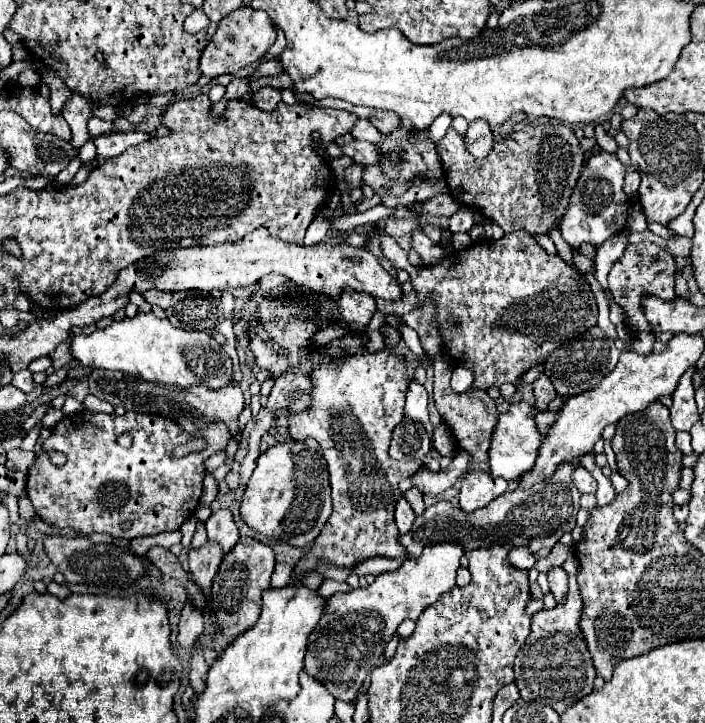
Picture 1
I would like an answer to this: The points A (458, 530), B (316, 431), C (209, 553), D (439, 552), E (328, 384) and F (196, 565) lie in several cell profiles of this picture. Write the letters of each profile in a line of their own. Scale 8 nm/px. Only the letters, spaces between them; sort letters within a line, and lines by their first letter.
A
B E
C F
D

